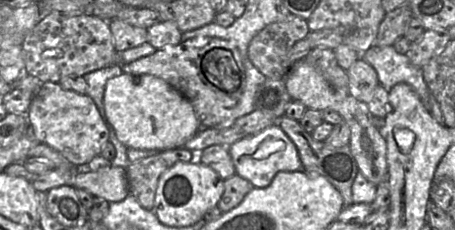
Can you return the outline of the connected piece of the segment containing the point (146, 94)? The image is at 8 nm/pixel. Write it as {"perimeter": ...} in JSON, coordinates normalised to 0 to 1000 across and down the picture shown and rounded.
{"perimeter":[[[270,317],[246,335],[233,361],[226,443],[257,604],[279,643],[349,661],[400,643],[440,565],[415,435],[338,326]]]}

